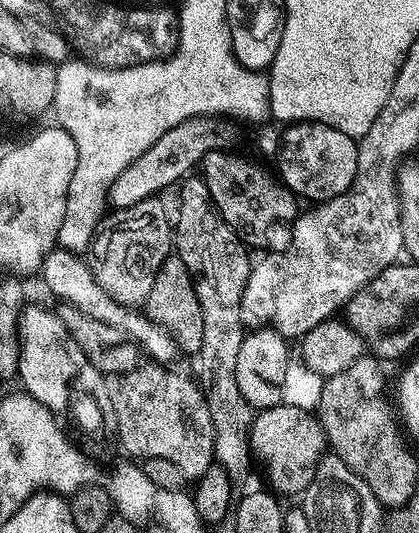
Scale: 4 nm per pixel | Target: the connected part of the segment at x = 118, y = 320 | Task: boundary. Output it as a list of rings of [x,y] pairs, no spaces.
[[[56,247],[42,260],[41,277],[43,283],[59,297],[57,299],[59,302],[76,307],[81,313],[92,319],[100,319],[100,323],[108,323],[112,327],[116,327],[129,340],[133,341],[145,356],[146,353],[150,356],[147,358],[158,363],[173,362],[170,360],[173,359],[174,353],[176,354],[174,340],[156,323],[149,321],[145,312],[134,307],[120,305],[107,295],[96,283],[89,264],[81,256],[69,253],[61,247]]]

